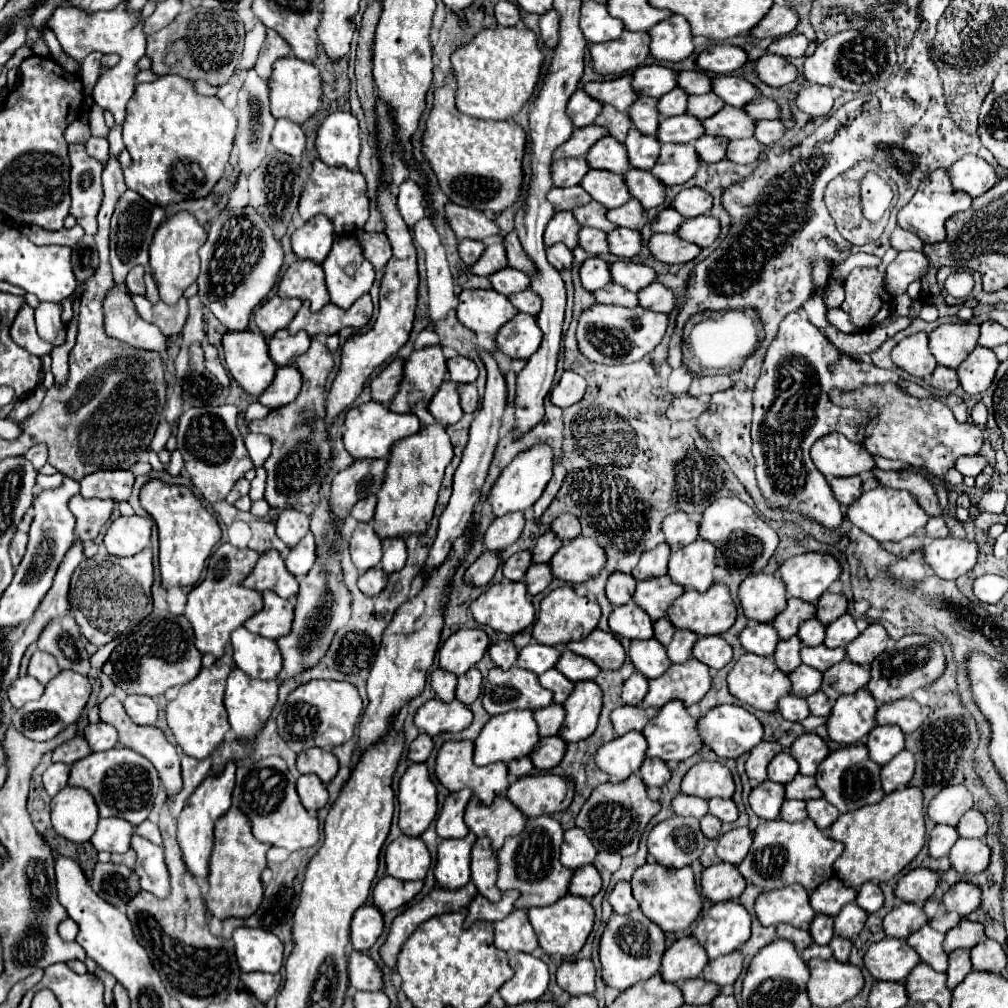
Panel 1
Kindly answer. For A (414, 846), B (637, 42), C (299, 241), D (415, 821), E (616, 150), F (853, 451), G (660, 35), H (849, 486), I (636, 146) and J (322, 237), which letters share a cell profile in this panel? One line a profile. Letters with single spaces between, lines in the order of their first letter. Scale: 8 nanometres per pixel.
A
B
C J
D
E
F
G
H
I

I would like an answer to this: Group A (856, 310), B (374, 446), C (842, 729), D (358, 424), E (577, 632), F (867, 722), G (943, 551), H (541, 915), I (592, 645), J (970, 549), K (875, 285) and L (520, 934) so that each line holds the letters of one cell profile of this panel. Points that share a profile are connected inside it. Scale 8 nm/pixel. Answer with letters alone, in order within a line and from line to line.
A K
B D
C F
E
G J
H
I
L

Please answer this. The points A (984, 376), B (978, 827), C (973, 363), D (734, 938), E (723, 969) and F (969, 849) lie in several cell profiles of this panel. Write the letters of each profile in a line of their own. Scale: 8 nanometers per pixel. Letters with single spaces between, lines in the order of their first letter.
A C
B
D
E
F

